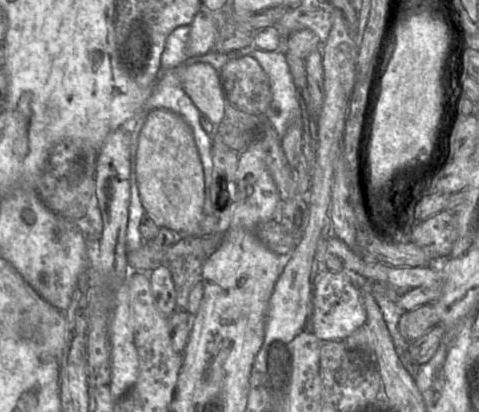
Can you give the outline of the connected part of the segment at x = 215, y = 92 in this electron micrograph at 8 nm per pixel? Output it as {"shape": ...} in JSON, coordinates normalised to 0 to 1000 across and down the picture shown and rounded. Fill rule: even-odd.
{"shape":[[[411,150],[380,160],[374,187],[382,216],[415,272],[455,303],[472,250],[455,175],[434,153]]]}

